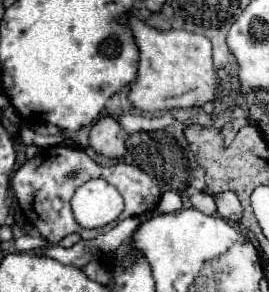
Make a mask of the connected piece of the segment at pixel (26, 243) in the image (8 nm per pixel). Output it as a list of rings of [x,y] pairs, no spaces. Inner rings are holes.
[[[22,235],[16,239],[16,251],[18,253],[28,253],[28,251],[36,251],[36,249],[42,249],[46,245],[46,239],[42,237],[32,237],[32,235]]]

